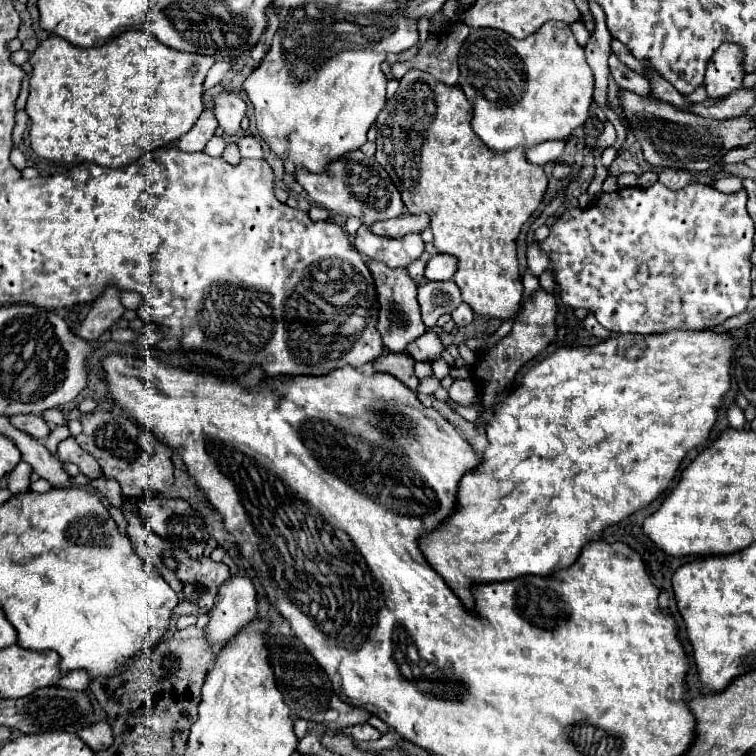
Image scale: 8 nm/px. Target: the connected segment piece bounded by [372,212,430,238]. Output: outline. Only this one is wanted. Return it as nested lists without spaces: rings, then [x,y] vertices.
[[[400,214],[396,218],[390,218],[390,220],[384,220],[384,222],[378,222],[374,224],[372,228],[380,234],[386,234],[386,236],[404,236],[404,234],[410,234],[410,232],[422,232],[426,226],[430,224],[430,218],[424,216],[424,214]]]

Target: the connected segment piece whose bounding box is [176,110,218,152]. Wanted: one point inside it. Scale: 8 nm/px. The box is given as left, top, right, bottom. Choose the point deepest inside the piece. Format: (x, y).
(194, 140)

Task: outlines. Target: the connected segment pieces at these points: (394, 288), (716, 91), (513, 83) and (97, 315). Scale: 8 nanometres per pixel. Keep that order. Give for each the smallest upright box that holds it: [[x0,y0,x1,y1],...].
[[366,260,426,352],[706,44,744,98],[460,22,594,152],[74,286,124,340]]

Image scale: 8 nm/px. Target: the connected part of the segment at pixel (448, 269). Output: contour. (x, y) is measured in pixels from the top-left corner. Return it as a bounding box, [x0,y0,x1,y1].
[424,254,456,282]

